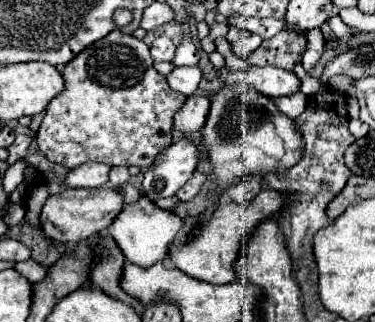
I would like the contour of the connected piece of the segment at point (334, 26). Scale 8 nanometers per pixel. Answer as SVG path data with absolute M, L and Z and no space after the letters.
M334 16L328 20L328 25L333 31L334 35L337 38L341 38L340 41L347 43L349 38L352 37L350 29L348 26L341 20L339 16Z

